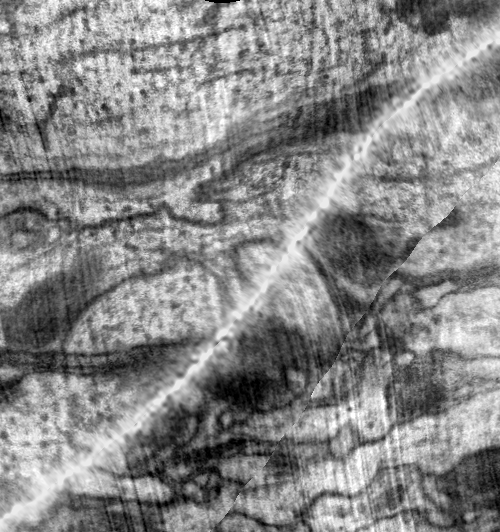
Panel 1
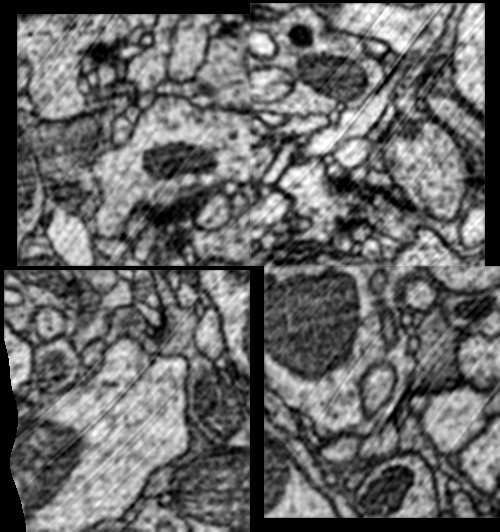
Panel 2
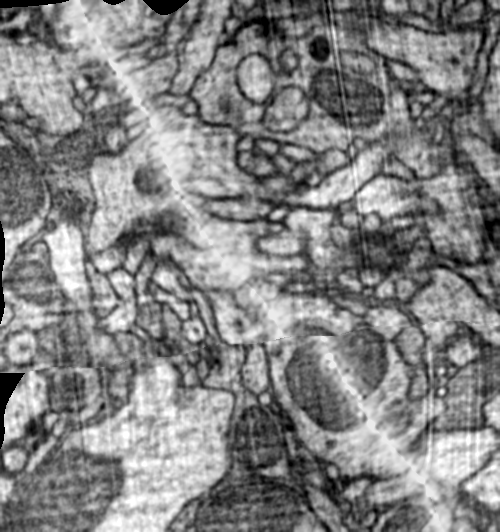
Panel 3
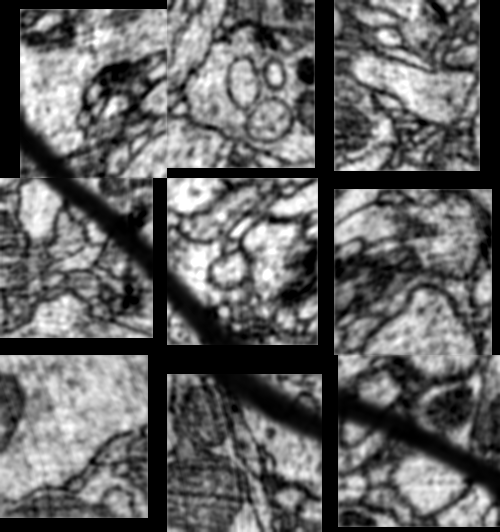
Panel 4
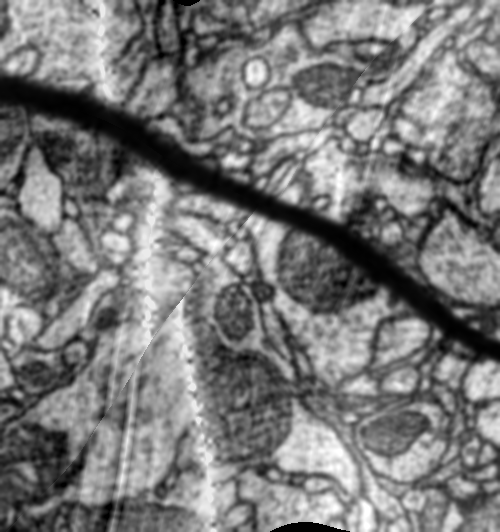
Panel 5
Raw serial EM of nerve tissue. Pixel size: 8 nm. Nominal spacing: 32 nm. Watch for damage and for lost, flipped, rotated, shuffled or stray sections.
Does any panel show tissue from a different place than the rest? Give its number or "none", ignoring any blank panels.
1

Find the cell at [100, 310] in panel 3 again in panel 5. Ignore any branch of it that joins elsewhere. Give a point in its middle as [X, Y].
[72, 241]

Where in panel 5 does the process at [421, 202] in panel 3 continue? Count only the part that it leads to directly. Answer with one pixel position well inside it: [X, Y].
[363, 124]

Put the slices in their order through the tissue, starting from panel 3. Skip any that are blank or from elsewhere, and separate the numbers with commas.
3, 4, 2, 5

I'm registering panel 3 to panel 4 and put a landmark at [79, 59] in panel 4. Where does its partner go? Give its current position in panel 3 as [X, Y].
[60, 55]

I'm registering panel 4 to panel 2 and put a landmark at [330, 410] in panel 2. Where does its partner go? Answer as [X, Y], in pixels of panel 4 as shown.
[290, 457]

